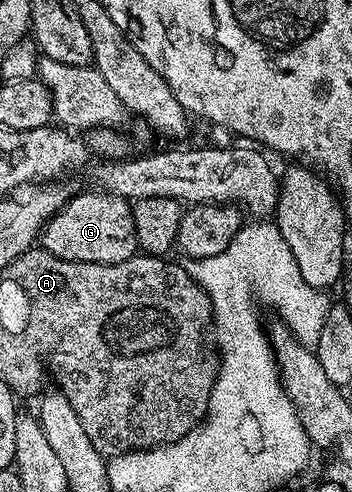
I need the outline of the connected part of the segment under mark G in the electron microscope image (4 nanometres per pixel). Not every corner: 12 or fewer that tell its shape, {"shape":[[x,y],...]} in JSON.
{"shape":[[70,195],[40,247],[71,262],[138,255],[130,201]]}

